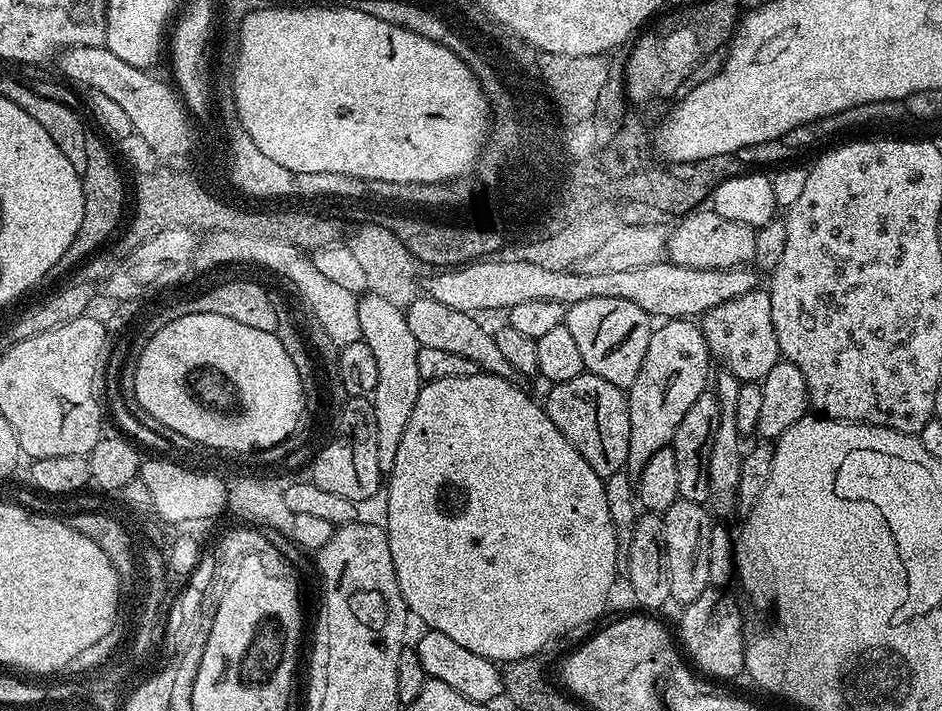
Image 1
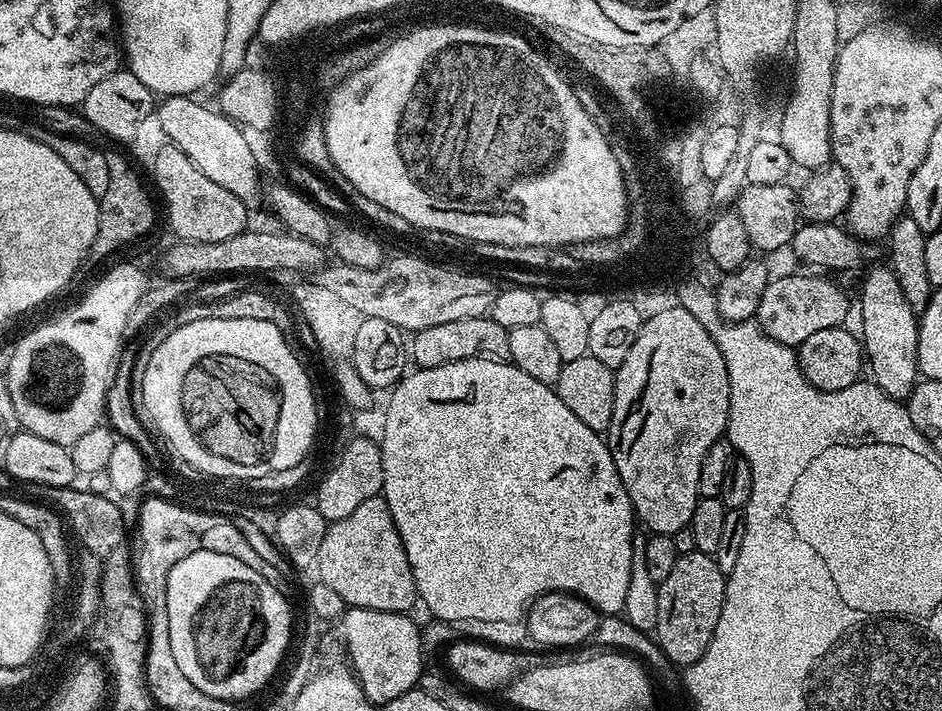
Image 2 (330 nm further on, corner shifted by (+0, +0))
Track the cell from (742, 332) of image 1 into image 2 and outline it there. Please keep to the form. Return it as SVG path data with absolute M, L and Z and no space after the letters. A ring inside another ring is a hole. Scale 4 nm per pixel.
M780 276L769 279L754 317L760 329L779 344L798 346L818 330L841 327L848 316L848 296L824 276Z

